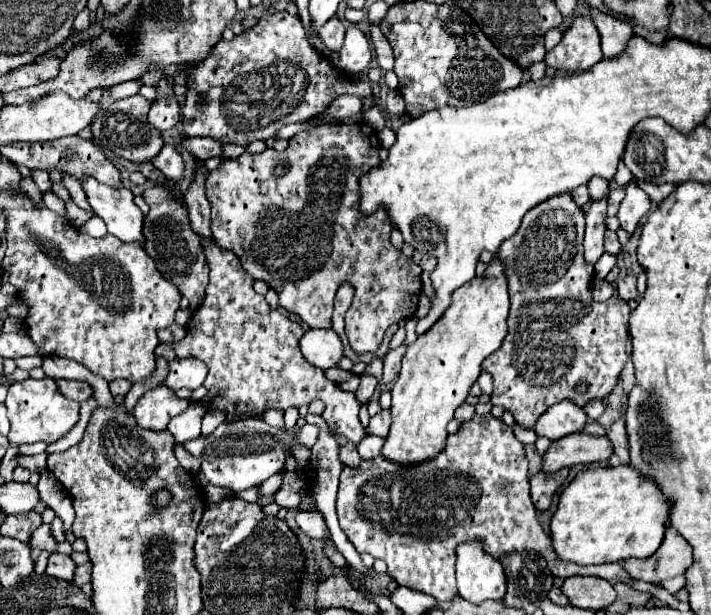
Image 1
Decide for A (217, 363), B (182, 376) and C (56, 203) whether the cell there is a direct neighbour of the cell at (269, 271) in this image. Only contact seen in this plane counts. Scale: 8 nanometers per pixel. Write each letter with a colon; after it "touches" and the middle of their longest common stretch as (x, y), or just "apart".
A: touches (234, 254)
B: apart
C: apart

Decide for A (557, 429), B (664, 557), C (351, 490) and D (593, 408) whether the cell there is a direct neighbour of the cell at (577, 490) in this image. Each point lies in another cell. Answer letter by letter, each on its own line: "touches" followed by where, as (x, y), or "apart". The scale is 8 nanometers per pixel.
A: apart
B: touches (654, 552)
C: touches (574, 562)
D: apart

